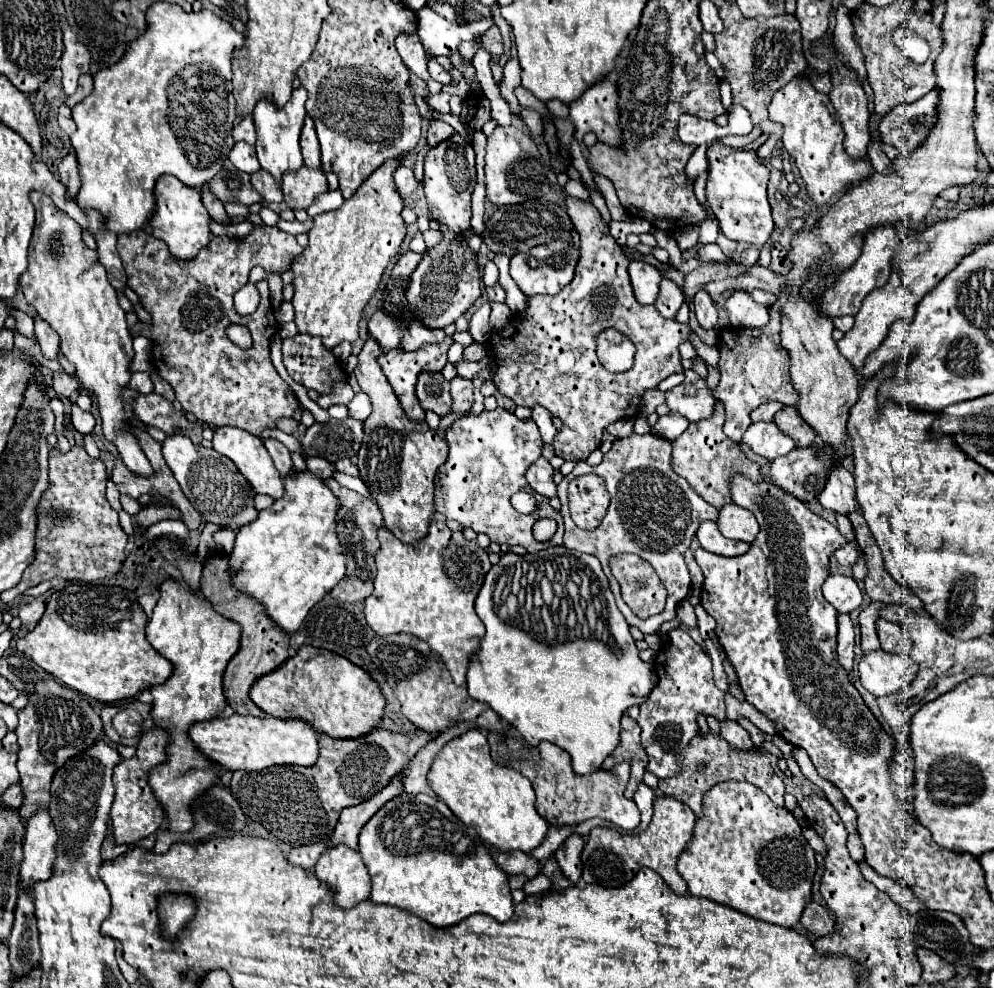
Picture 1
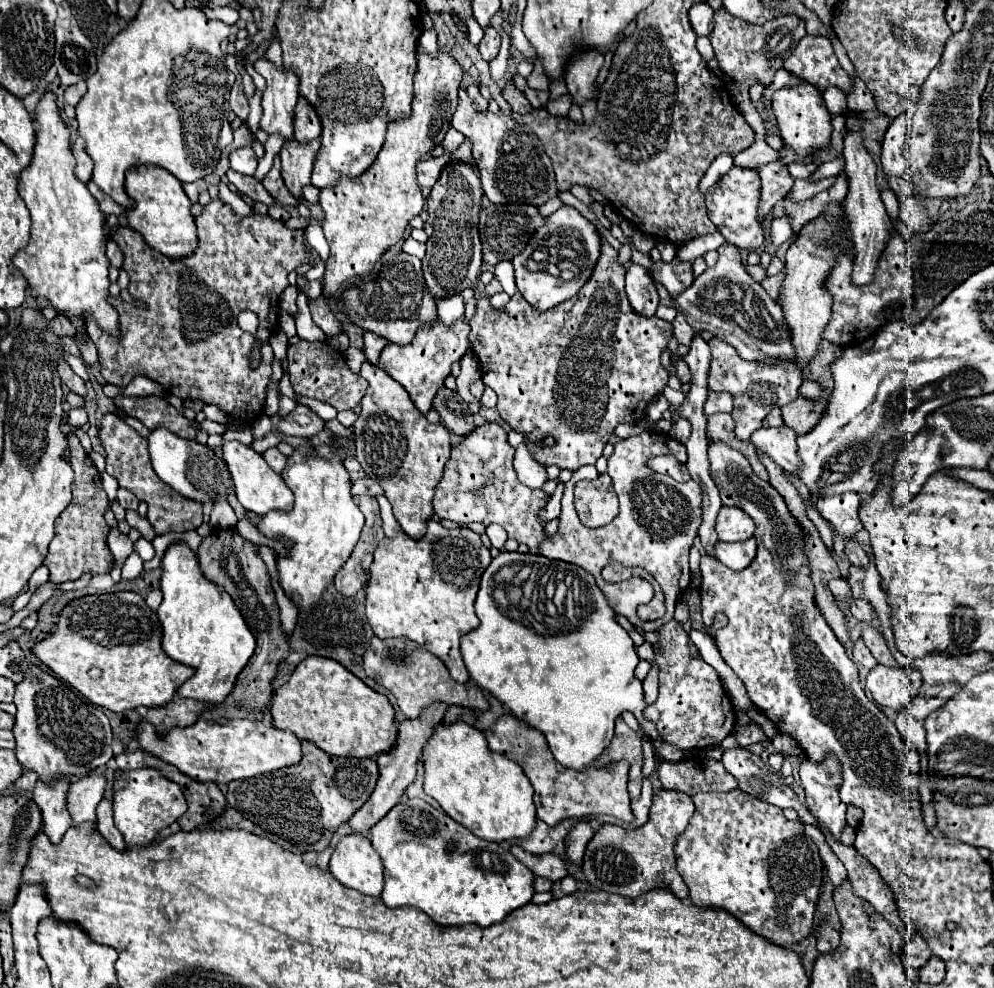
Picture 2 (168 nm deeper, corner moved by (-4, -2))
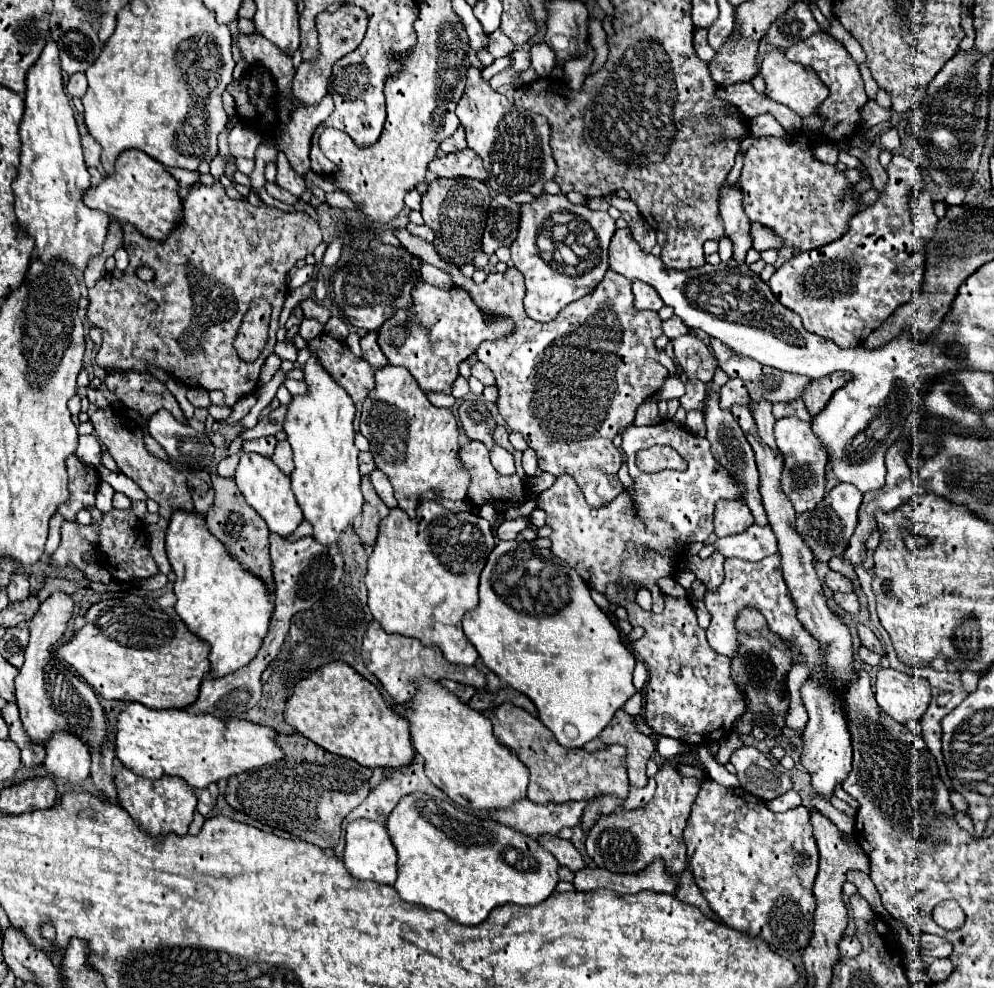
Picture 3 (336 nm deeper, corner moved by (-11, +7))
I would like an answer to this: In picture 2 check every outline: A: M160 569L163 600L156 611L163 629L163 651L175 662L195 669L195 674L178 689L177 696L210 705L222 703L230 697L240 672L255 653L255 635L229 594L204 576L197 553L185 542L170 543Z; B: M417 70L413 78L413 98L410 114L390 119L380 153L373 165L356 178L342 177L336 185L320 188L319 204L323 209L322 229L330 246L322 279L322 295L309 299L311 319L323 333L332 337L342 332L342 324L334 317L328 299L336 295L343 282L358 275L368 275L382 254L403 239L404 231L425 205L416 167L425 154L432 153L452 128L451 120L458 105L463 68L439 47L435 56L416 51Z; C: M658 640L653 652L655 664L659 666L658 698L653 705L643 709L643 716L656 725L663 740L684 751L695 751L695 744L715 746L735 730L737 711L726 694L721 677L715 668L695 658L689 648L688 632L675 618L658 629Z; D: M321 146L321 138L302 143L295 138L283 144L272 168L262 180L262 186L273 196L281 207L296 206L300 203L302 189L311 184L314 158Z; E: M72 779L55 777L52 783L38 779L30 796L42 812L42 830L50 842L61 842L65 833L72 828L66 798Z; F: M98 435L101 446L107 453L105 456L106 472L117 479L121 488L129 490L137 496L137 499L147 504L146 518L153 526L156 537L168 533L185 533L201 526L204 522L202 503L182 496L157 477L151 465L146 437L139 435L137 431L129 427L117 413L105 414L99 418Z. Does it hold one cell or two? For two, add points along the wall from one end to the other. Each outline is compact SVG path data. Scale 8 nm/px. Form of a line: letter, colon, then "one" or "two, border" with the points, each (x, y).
A: one
B: one
C: one
D: two, border (279, 156), (280, 175), (286, 188), (296, 198)
E: one
F: one

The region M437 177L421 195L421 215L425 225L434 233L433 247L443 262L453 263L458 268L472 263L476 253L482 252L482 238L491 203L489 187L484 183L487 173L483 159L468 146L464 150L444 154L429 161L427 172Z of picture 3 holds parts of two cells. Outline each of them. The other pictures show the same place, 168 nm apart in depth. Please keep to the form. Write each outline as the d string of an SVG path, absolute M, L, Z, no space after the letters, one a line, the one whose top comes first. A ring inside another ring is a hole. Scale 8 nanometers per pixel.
M468 146L464 150L444 154L429 161L427 172L434 173L437 179L454 177L471 177L484 182L487 173L483 166L483 159Z
M454 177L436 179L429 183L428 190L421 195L421 215L425 225L434 233L433 247L443 262L453 263L458 268L472 263L476 253L482 252L482 238L487 220L487 209L491 203L489 187L482 181L471 177Z

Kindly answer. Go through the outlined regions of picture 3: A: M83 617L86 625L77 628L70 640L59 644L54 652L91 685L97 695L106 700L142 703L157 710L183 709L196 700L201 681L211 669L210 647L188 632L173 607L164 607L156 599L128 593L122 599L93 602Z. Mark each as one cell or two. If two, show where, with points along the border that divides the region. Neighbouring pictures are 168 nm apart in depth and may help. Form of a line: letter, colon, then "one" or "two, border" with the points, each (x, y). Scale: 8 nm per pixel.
A: one

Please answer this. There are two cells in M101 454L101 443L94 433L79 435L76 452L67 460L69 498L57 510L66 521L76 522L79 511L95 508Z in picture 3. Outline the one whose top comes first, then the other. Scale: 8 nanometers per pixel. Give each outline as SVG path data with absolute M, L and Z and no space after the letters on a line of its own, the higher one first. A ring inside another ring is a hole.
M94 433L79 435L79 445L75 452L80 461L86 465L98 467L101 462L101 443Z
M76 454L68 457L69 498L57 510L66 521L76 522L79 511L95 508L96 493L101 482L96 468L80 461Z

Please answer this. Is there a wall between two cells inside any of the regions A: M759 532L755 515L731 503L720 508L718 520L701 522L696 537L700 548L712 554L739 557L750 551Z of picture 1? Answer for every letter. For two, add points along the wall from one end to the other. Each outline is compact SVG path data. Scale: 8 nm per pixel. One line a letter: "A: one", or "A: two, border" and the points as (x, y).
A: two, border (716, 521), (718, 529), (726, 537), (745, 541), (750, 546)

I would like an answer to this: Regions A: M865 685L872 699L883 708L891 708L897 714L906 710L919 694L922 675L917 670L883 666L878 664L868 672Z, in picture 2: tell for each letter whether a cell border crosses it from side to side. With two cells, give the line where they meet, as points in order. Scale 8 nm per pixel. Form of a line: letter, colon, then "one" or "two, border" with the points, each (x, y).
A: one

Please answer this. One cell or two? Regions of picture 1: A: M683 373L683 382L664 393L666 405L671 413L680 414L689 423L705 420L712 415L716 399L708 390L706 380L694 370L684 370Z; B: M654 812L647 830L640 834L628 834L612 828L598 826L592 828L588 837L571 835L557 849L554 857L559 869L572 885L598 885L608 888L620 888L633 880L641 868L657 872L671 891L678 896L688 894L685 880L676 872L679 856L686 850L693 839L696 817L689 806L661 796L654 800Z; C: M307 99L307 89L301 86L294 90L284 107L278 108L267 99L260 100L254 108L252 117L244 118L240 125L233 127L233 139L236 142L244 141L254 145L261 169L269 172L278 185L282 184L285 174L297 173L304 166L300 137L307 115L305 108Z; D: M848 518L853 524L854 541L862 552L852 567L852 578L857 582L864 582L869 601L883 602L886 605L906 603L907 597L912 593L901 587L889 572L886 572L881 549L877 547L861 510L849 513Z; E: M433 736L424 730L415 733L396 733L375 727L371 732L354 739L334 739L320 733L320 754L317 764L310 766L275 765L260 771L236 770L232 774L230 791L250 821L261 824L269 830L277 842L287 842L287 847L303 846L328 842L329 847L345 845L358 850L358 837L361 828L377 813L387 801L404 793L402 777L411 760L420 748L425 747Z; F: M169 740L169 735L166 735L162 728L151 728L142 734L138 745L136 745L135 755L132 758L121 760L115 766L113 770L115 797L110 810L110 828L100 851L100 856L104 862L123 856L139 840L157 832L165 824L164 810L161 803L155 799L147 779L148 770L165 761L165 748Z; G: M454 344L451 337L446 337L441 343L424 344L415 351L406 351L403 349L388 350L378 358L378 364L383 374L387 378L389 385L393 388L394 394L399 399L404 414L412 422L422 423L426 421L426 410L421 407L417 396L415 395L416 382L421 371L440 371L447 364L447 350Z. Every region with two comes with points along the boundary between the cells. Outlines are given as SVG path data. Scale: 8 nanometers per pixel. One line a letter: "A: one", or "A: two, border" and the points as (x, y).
A: one
B: two, border (585, 839), (580, 853), (581, 883)
C: two, border (252, 116), (253, 128), (256, 132), (254, 144)
D: two, border (863, 553), (867, 568), (864, 581)
E: two, border (404, 772), (401, 771), (394, 776), (368, 799), (346, 806), (339, 813), (328, 841)
F: two, border (111, 826), (114, 840), (119, 844), (131, 847)
G: one

